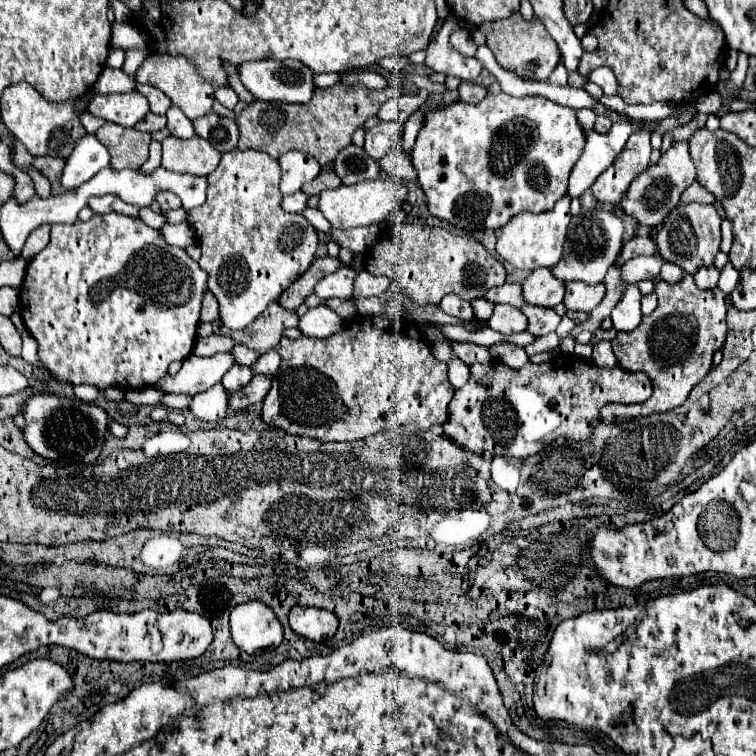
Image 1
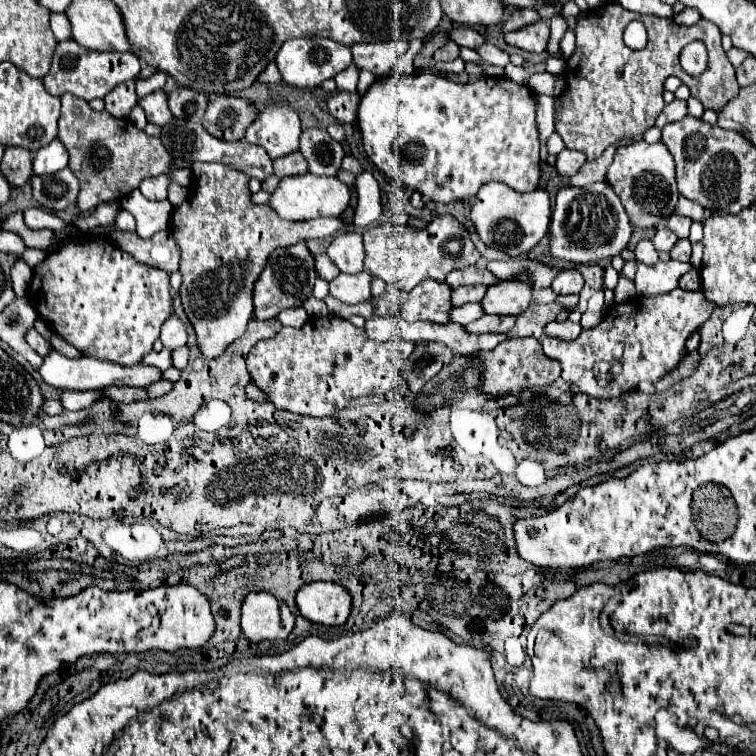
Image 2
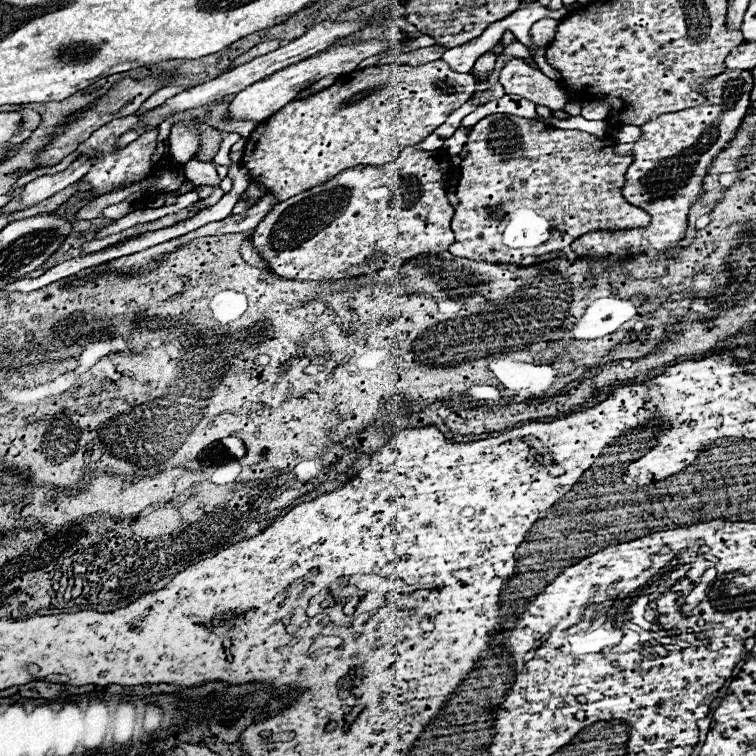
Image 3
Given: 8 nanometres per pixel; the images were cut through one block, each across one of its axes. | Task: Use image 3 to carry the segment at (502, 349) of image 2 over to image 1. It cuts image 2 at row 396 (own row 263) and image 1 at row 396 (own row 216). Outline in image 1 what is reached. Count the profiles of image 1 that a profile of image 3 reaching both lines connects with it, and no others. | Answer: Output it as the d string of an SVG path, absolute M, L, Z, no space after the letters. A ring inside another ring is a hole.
M558 356L548 364L528 362L520 370L498 362L474 364L470 380L452 396L444 432L472 452L526 458L556 438L586 440L604 404L644 402L648 396L652 396L652 380L646 372L626 374L622 368L598 368L576 356Z

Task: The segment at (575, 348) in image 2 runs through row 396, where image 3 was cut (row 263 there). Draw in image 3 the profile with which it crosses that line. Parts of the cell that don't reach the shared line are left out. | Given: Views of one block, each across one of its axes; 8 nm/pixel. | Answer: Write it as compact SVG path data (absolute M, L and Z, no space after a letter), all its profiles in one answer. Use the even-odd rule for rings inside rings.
M730 70L722 72L720 76L706 80L700 86L700 94L706 96L706 102L696 106L696 108L688 108L686 110L678 110L678 112L668 112L668 114L660 114L654 120L648 120L646 124L642 124L642 136L640 140L634 144L634 162L626 172L626 184L622 188L622 196L628 204L642 208L644 212L650 214L650 224L646 228L634 228L634 230L592 230L590 234L580 236L576 242L572 242L572 252L576 252L580 258L586 258L586 254L590 250L594 250L592 258L592 272L594 276L598 276L604 268L616 264L622 258L646 252L650 248L654 248L656 252L666 252L670 248L674 248L686 232L686 220L688 220L688 210L690 204L694 204L700 196L702 196L702 180L712 164L712 160L720 154L720 150L726 148L726 142L730 140L730 134L736 132L736 128L742 124L748 106L750 106L750 92L752 92L752 76L748 70Z

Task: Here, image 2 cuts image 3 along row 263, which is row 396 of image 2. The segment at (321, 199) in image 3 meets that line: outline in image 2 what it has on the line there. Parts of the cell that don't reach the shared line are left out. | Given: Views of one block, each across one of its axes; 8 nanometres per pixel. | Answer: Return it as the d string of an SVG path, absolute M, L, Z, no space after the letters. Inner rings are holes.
M338 316L308 318L302 328L282 328L274 338L262 340L246 358L252 382L278 410L300 416L330 418L352 400L382 390L408 388L400 376L402 360L414 352L412 342L376 342L348 320Z

